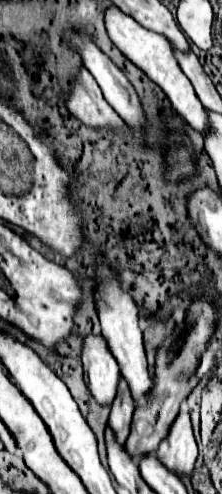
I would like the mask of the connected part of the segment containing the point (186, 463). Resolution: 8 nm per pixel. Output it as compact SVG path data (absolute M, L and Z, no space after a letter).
M181 411L169 429L169 435L157 449L157 459L175 475L193 475L197 461L197 443L193 437L189 413Z

